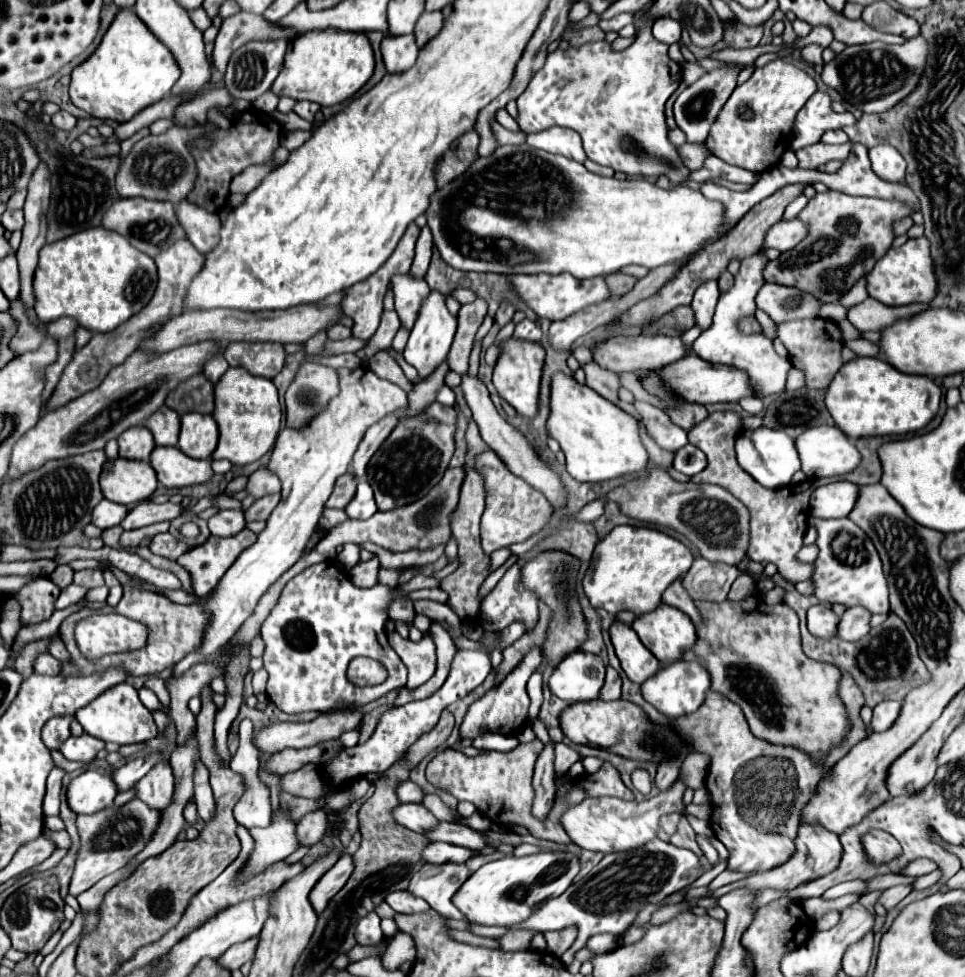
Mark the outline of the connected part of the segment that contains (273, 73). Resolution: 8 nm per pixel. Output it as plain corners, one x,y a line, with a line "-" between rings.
277,39
277,41
251,41
243,47
239,47
227,65
227,73
225,73
225,87
229,89
229,93
235,99
245,99
245,101
255,101
259,95
263,95
265,91
269,91
269,87
273,85
275,77
279,75
281,67
283,67
283,57
285,57
285,49
287,49
287,39

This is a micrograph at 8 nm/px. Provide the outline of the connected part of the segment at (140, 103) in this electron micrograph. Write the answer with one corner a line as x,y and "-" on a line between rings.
119,9
95,53
71,73
69,97
73,105
99,119
129,121
147,105
169,95
181,71
167,47
147,29
133,9

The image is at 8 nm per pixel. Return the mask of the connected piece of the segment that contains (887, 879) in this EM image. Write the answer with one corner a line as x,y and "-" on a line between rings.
883,875
883,877
875,877
873,881
867,881
869,889
887,889
893,885
911,885
915,881
915,877
905,877
905,875

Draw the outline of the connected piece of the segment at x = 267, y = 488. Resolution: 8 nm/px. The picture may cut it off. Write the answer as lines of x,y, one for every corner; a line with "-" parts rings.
261,467
261,469
257,469
255,473
249,475
249,483
247,483
249,495
259,499
259,497
265,497
265,495
269,495
271,491
277,491
277,489
281,489
281,481
267,467

